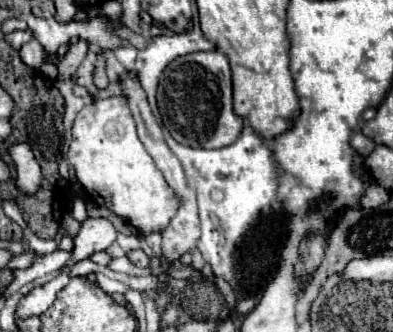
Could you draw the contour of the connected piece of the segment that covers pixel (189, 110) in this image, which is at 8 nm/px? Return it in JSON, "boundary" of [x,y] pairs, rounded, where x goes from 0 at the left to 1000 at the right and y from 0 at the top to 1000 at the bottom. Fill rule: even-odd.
{"boundary":[[[494,157],[438,181],[407,229],[402,331],[438,416],[483,446],[570,446],[616,398],[616,355],[590,337],[580,175],[560,157]]]}

